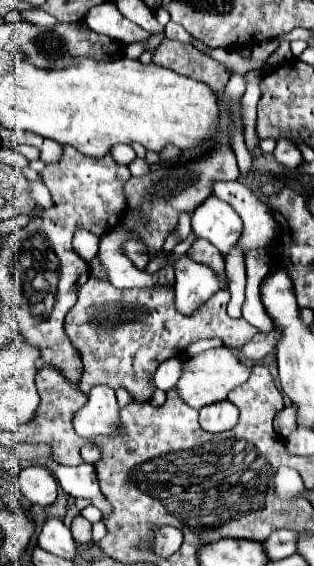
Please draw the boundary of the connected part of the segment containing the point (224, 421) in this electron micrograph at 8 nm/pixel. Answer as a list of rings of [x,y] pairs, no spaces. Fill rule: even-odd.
[[[220,401],[200,409],[200,427],[208,433],[228,431],[238,423],[238,407],[230,401]]]

